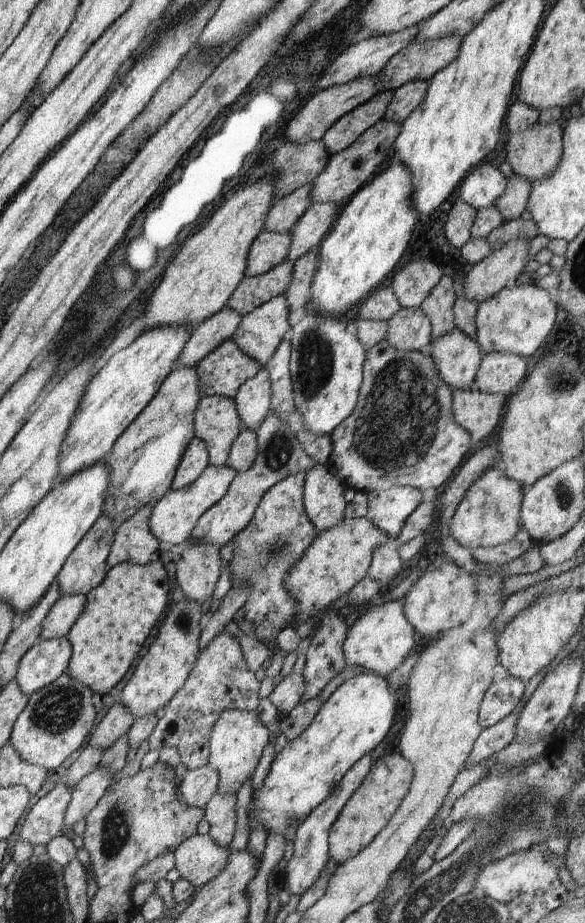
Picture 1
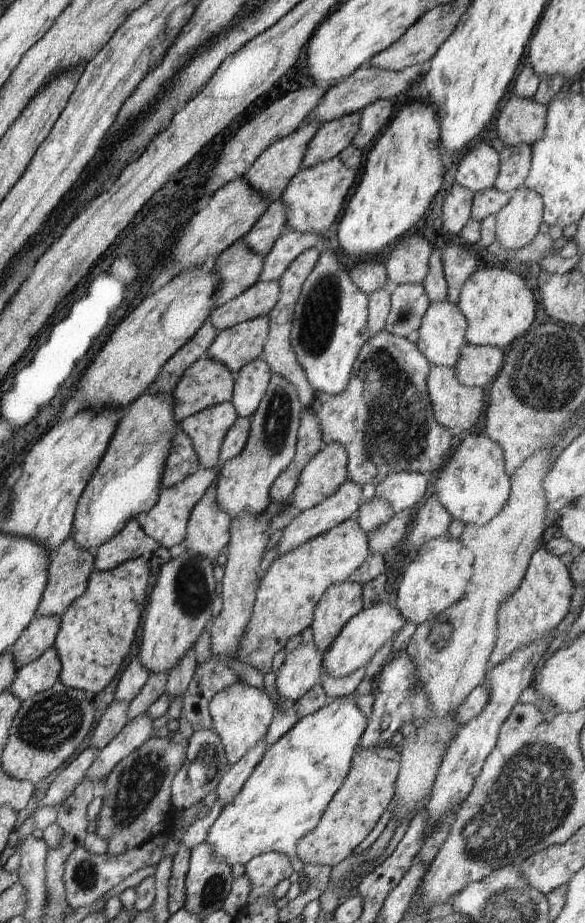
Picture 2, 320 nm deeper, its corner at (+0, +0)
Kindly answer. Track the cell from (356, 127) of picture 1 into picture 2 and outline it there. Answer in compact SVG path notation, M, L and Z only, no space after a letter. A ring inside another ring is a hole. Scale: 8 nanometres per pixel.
M354 112L338 120L324 123L308 144L308 150L302 160L302 169L313 168L327 162L351 146L354 136L360 130L360 113Z

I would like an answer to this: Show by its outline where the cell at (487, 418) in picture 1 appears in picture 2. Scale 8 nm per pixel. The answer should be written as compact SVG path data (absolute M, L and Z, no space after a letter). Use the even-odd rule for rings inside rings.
M430 366L426 388L428 388L428 398L430 398L436 421L448 429L462 428L465 433L468 433L480 418L486 404L487 389L461 384L453 368L446 366Z

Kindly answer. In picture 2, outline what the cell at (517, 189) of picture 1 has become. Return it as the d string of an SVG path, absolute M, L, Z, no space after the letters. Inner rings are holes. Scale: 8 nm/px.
M528 144L504 146L499 153L500 168L495 188L498 192L512 194L525 186L530 174L532 150Z

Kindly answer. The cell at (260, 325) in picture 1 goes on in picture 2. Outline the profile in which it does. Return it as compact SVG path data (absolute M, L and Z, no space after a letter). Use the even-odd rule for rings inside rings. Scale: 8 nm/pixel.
M260 316L220 331L206 357L224 364L236 375L246 364L262 355L270 332L269 316Z

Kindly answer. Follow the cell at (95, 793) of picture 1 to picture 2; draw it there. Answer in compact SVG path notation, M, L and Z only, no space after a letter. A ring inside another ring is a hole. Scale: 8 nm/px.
M142 714L134 720L129 720L122 728L122 732L108 746L96 752L96 758L88 768L86 778L95 783L106 781L118 762L130 756L153 736L152 730L154 730L153 721L148 715Z

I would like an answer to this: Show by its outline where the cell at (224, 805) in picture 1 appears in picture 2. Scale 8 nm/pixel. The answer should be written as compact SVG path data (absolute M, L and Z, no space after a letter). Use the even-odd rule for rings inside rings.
M264 740L258 742L248 754L244 754L244 757L230 766L226 774L222 776L222 780L220 780L216 788L218 800L222 802L222 806L230 806L232 800L240 794L244 784L246 784L256 766L262 760L265 754L264 748L266 748L266 742Z

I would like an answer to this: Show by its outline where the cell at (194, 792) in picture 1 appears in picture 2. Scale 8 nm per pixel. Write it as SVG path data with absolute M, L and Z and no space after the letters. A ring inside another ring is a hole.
M198 730L187 741L186 759L184 764L171 783L171 804L174 809L190 808L193 804L198 804L210 792L216 790L222 776L226 774L230 767L220 738L210 730Z

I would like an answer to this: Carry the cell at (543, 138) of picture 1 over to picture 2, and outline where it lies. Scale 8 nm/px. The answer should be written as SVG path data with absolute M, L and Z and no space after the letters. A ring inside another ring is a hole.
M512 96L500 108L500 114L496 117L497 138L506 146L534 146L534 142L544 136L546 116L547 108L534 99L524 100Z

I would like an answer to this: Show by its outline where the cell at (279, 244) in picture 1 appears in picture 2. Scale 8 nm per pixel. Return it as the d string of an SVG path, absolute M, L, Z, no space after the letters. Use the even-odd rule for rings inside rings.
M243 239L232 244L217 257L213 270L220 278L220 290L214 298L214 307L241 296L257 284L265 259L250 250Z

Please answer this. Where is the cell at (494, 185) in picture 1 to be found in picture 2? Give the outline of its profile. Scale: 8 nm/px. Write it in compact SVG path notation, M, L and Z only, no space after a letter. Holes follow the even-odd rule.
M485 143L476 144L458 164L455 183L472 193L494 188L500 168L499 154Z

